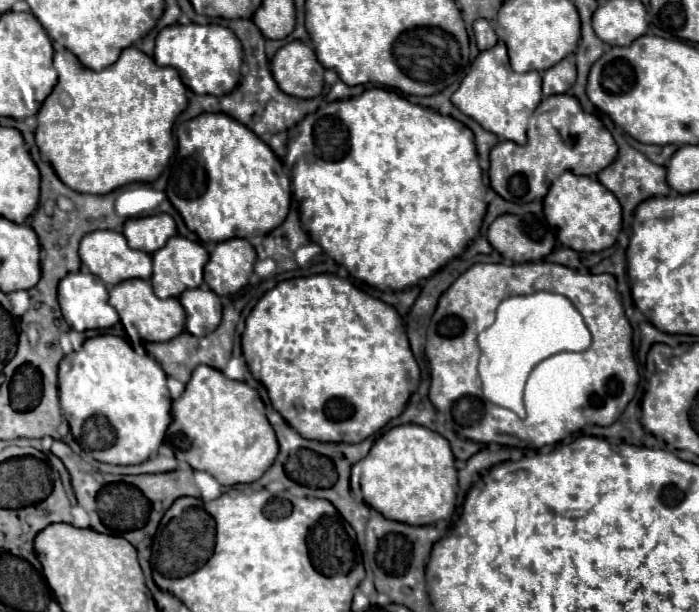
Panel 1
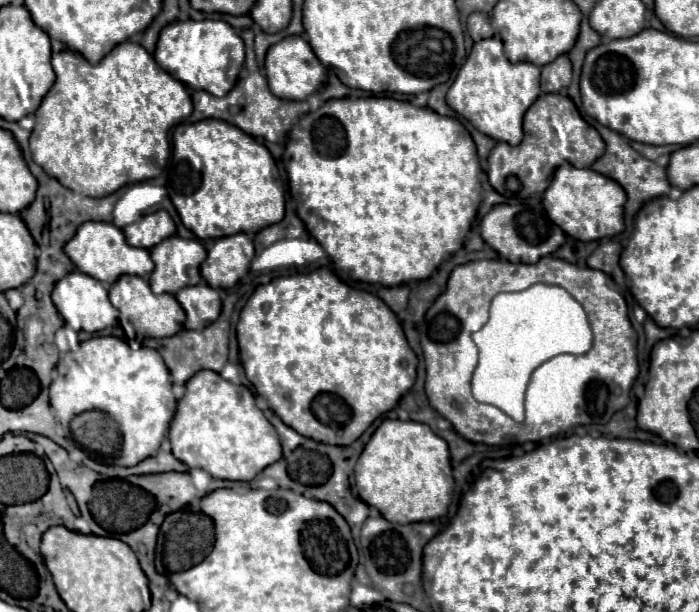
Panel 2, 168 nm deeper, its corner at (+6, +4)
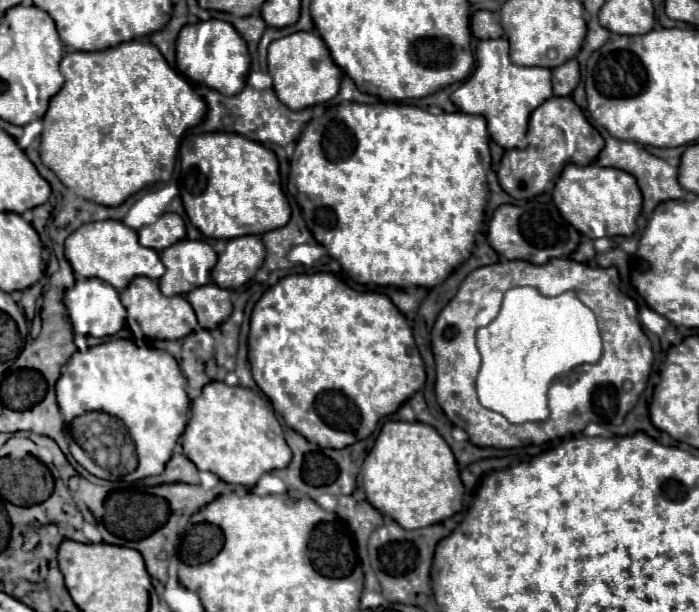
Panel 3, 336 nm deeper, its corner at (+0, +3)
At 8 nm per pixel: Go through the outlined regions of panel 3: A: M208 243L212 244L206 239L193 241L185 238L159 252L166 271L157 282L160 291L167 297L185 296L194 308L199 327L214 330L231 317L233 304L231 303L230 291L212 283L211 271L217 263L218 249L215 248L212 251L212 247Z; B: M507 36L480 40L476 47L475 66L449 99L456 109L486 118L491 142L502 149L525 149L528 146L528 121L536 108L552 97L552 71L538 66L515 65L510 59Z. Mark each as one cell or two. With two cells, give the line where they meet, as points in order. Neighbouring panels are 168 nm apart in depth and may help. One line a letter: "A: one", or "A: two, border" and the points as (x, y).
A: two, border (211, 283), (209, 282), (190, 289), (184, 295)
B: one

